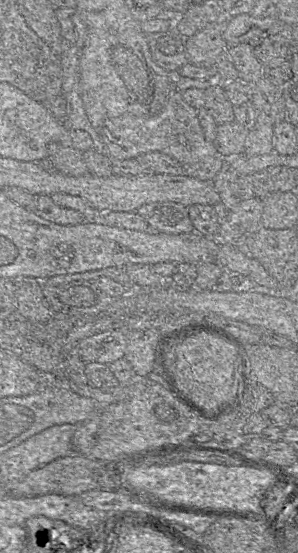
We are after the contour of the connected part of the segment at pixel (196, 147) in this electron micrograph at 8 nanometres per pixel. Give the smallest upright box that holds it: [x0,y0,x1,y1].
[98,89,223,181]

